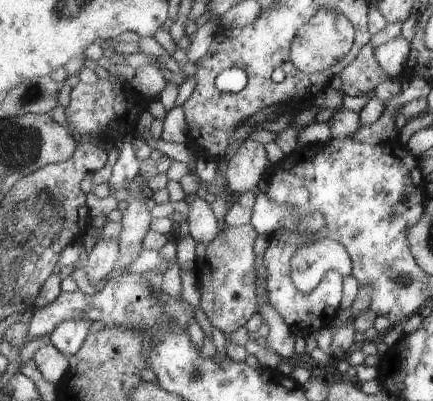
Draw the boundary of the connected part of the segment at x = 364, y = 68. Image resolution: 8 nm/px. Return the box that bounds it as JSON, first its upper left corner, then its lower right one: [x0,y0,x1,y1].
[341,42,392,97]

